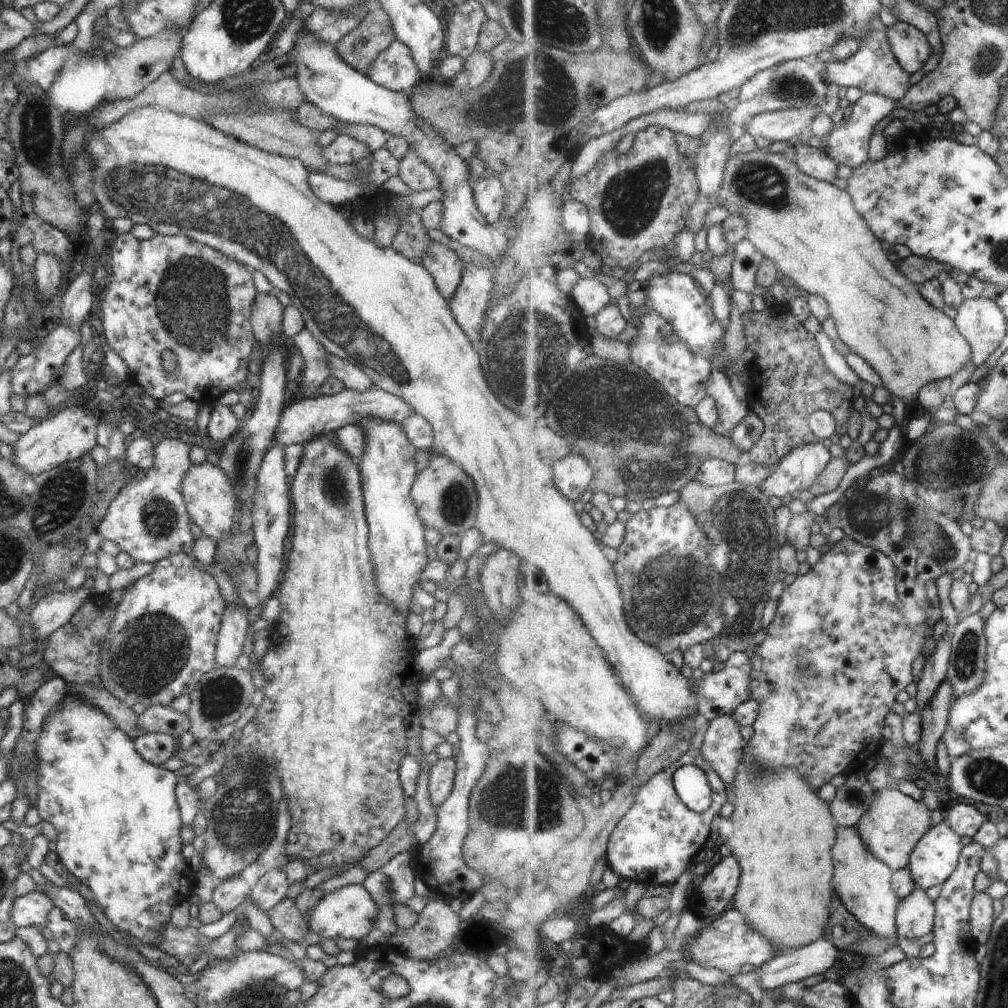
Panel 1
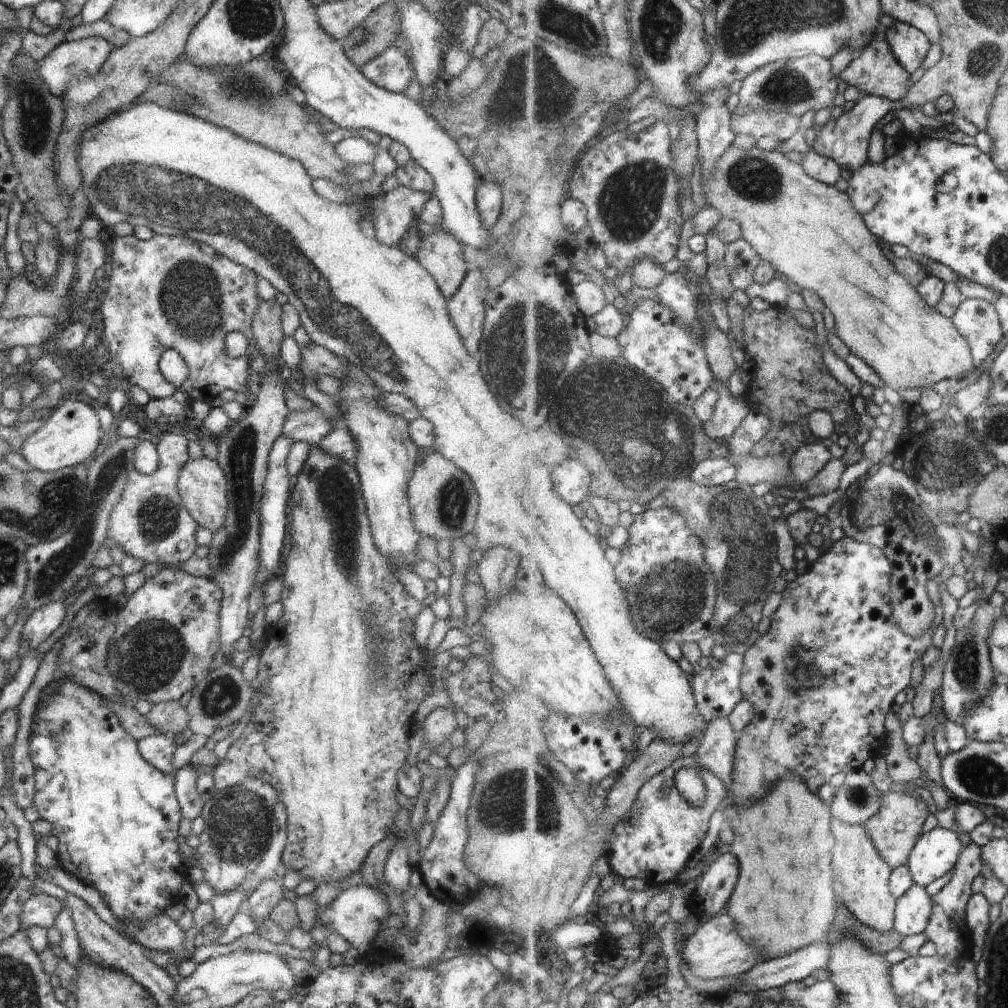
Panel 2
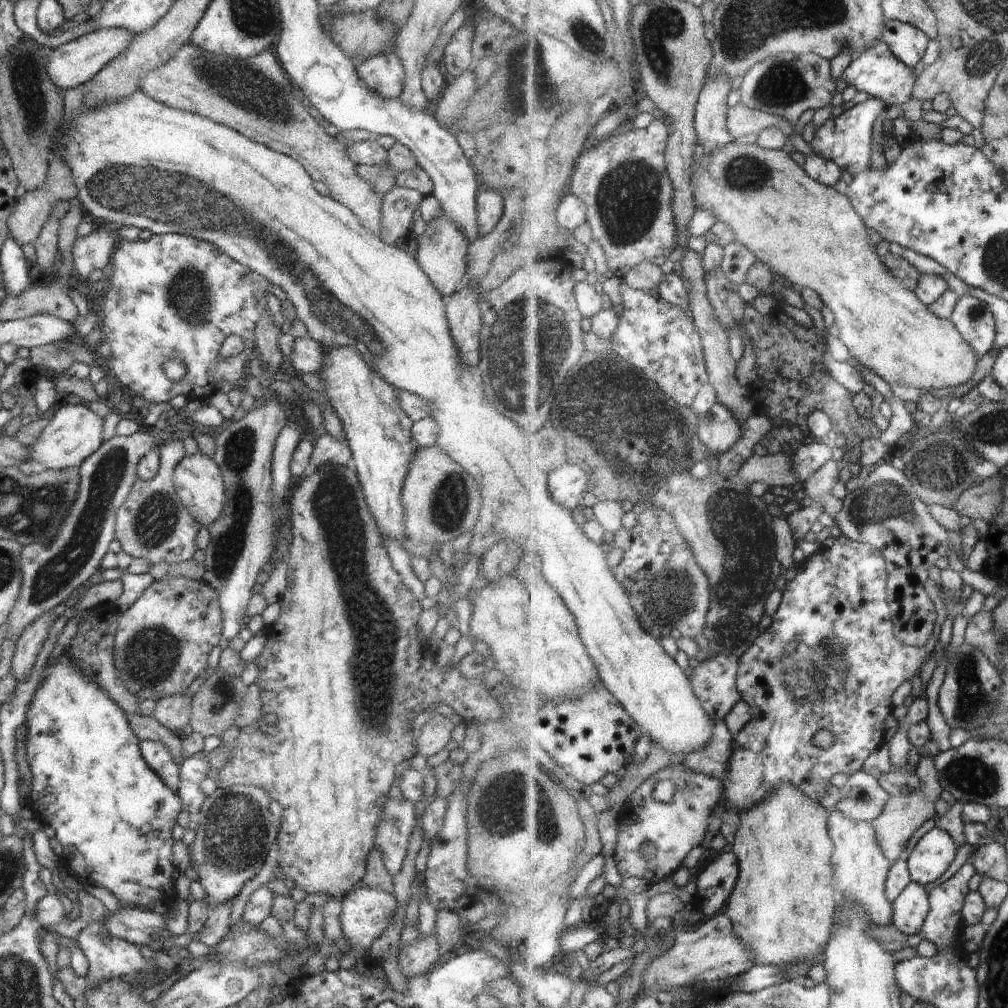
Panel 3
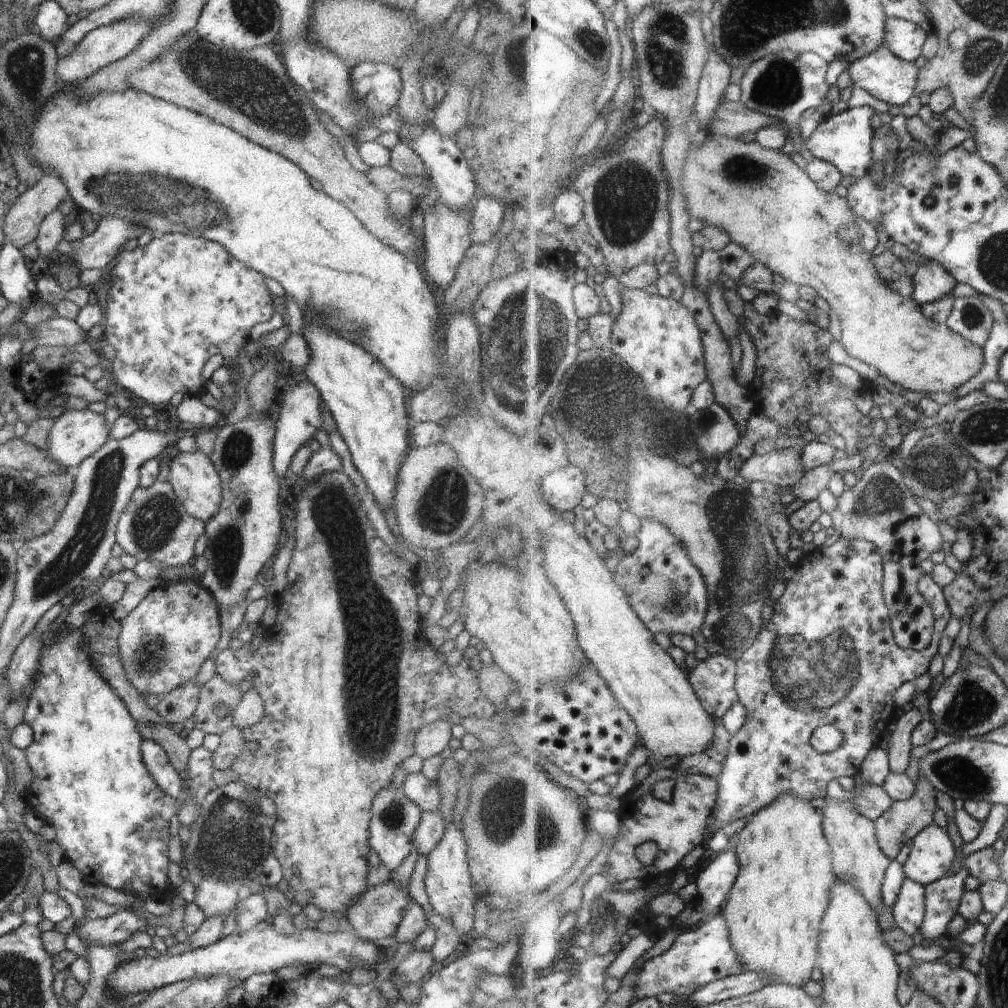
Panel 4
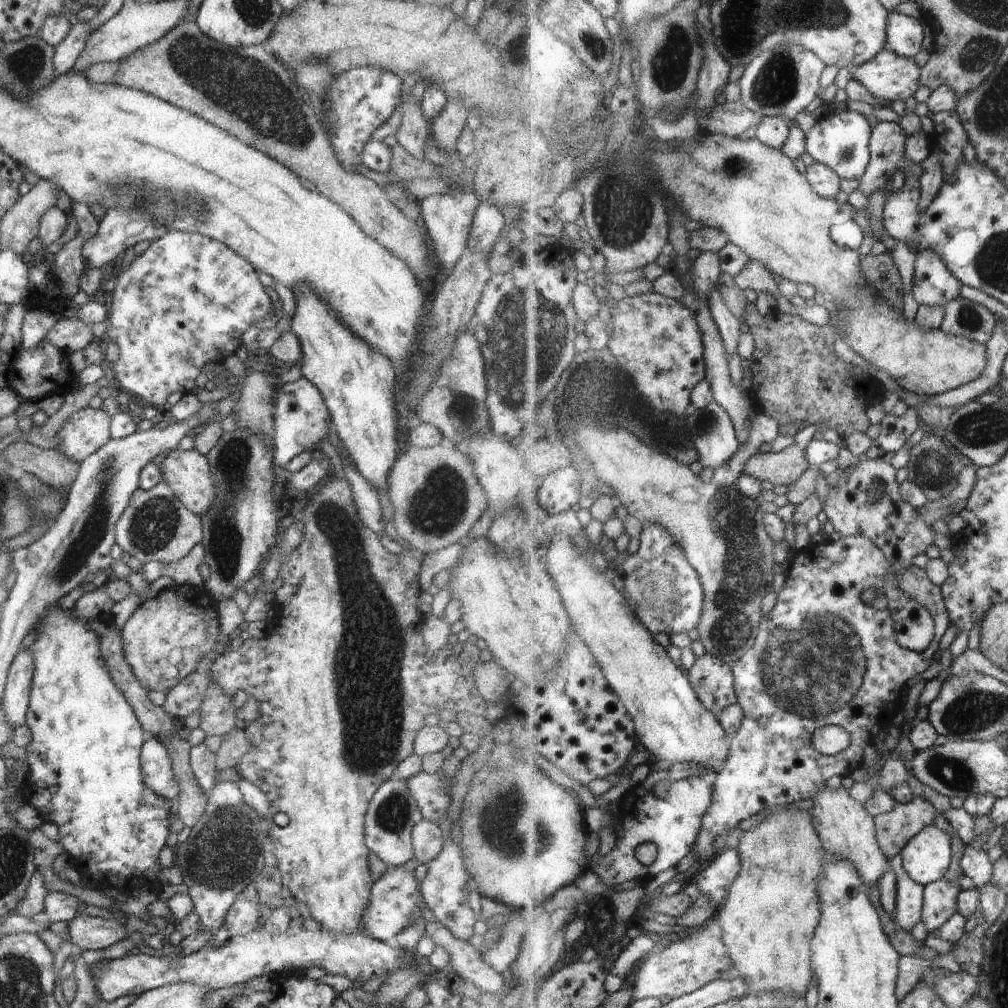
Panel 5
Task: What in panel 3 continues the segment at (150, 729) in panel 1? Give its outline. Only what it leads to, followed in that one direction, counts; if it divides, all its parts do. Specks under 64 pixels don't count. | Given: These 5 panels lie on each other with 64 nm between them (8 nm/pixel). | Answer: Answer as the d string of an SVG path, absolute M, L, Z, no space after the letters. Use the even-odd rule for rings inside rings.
M180 693L157 700L154 718L172 732L180 733L189 723L193 709L193 696Z

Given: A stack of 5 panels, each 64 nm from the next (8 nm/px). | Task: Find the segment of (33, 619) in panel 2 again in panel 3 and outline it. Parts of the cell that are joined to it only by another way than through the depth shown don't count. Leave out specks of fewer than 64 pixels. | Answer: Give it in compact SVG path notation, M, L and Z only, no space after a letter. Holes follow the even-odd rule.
M51 612L44 613L33 621L29 628L25 628L24 632L17 638L9 672L12 672L12 676L18 681L26 679L33 669L36 656L42 650L50 627L56 620Z

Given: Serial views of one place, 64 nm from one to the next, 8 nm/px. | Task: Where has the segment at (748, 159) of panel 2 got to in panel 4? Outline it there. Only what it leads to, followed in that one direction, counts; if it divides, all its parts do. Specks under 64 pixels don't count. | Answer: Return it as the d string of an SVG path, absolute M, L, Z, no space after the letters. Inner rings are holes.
M710 134L702 147L694 148L689 154L681 184L687 192L692 216L728 231L734 243L744 247L756 261L769 266L781 280L791 280L799 288L816 288L842 321L845 350L854 358L875 366L893 383L916 392L954 392L983 371L987 358L980 345L946 323L929 319L914 297L906 299L889 287L879 275L874 255L864 250L862 241L852 244L840 238L839 228L855 223L857 217L849 199L824 190L783 149L766 148L758 140L744 142Z

